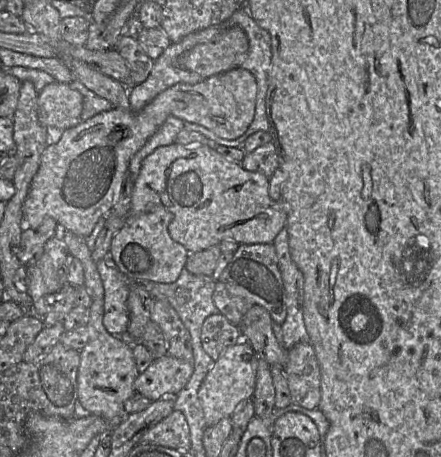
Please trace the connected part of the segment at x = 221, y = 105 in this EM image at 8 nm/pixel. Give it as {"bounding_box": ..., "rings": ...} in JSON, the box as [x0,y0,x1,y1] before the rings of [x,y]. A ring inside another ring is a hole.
{"bounding_box":[22,67,257,238],"rings":[[[236,67],[232,70],[219,73],[208,78],[204,78],[196,84],[177,83],[159,93],[139,112],[134,113],[130,109],[120,109],[113,107],[108,111],[96,114],[86,121],[81,121],[75,127],[62,131],[61,138],[58,140],[58,142],[47,145],[42,153],[38,170],[32,179],[28,195],[22,205],[22,218],[24,226],[28,228],[37,228],[42,224],[44,219],[46,219],[47,217],[51,217],[55,219],[57,223],[62,224],[67,231],[70,231],[84,238],[88,237],[93,231],[93,228],[95,227],[97,221],[101,217],[106,217],[109,214],[111,207],[115,202],[115,189],[121,182],[123,176],[127,173],[130,159],[147,142],[147,140],[152,135],[154,135],[154,133],[162,126],[162,124],[169,116],[174,116],[181,119],[182,121],[201,125],[223,139],[233,140],[243,135],[253,121],[255,114],[256,95],[257,83],[254,75],[244,68]]]}

